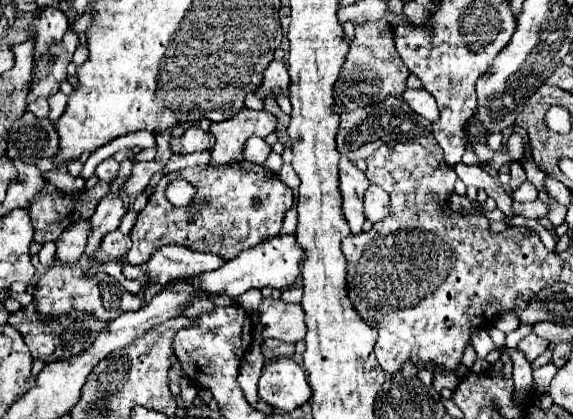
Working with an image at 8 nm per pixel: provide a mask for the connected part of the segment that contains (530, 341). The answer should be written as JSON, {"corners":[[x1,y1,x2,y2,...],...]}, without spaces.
{"corners":[[528,335,528,337,524,337,522,341,520,341,520,345,518,345,518,349,526,355,526,359,528,361,534,361,538,355,542,355,546,349,548,349,548,341,546,339,542,339,542,337,538,337,538,335]]}

